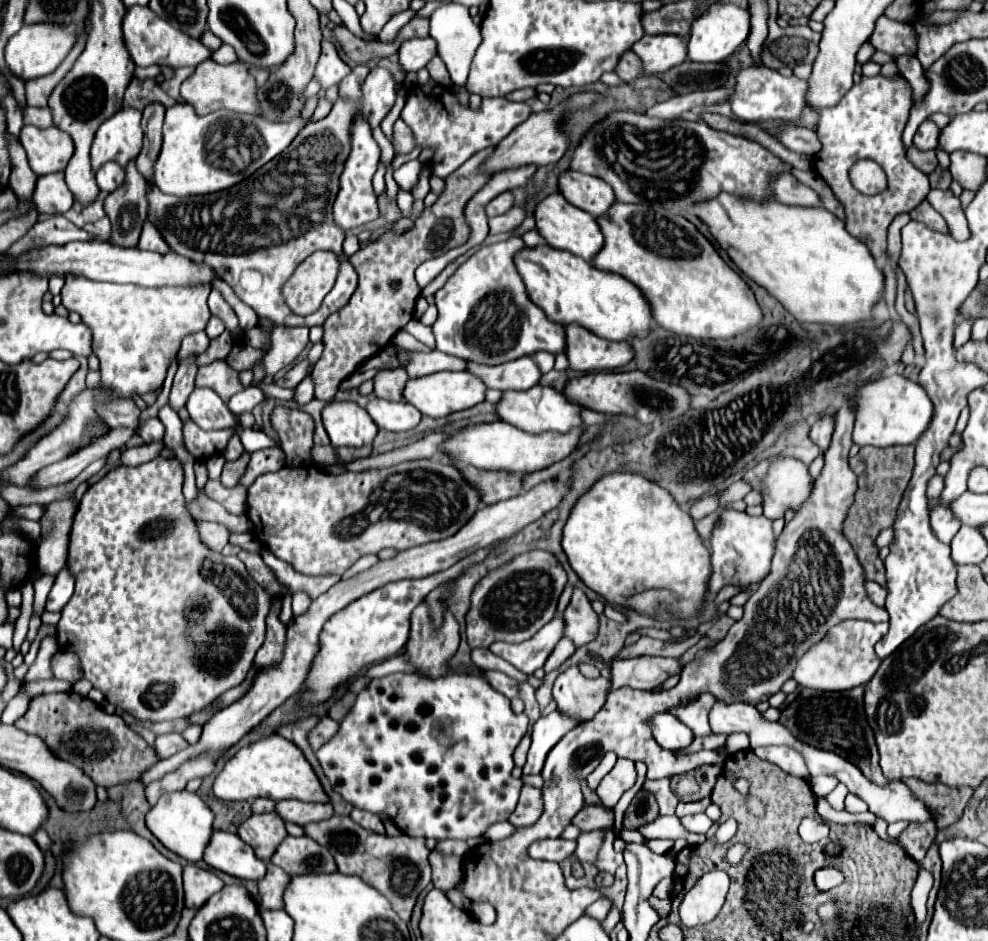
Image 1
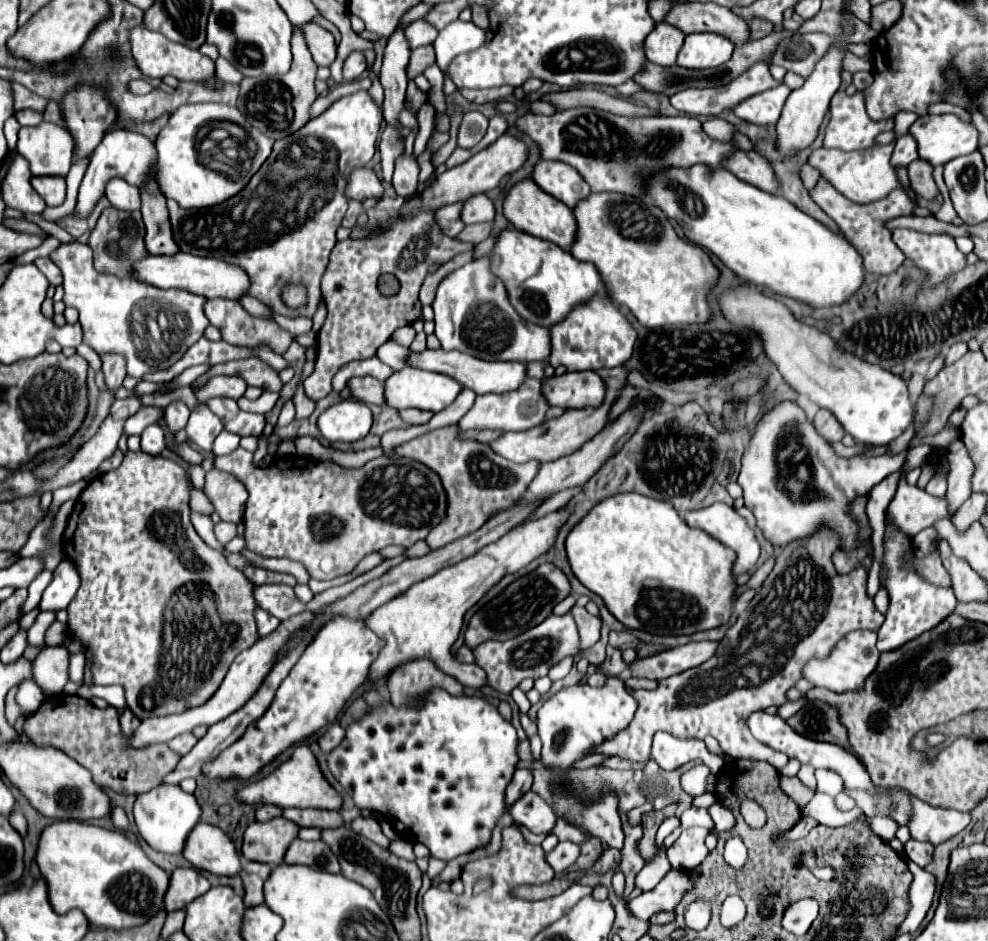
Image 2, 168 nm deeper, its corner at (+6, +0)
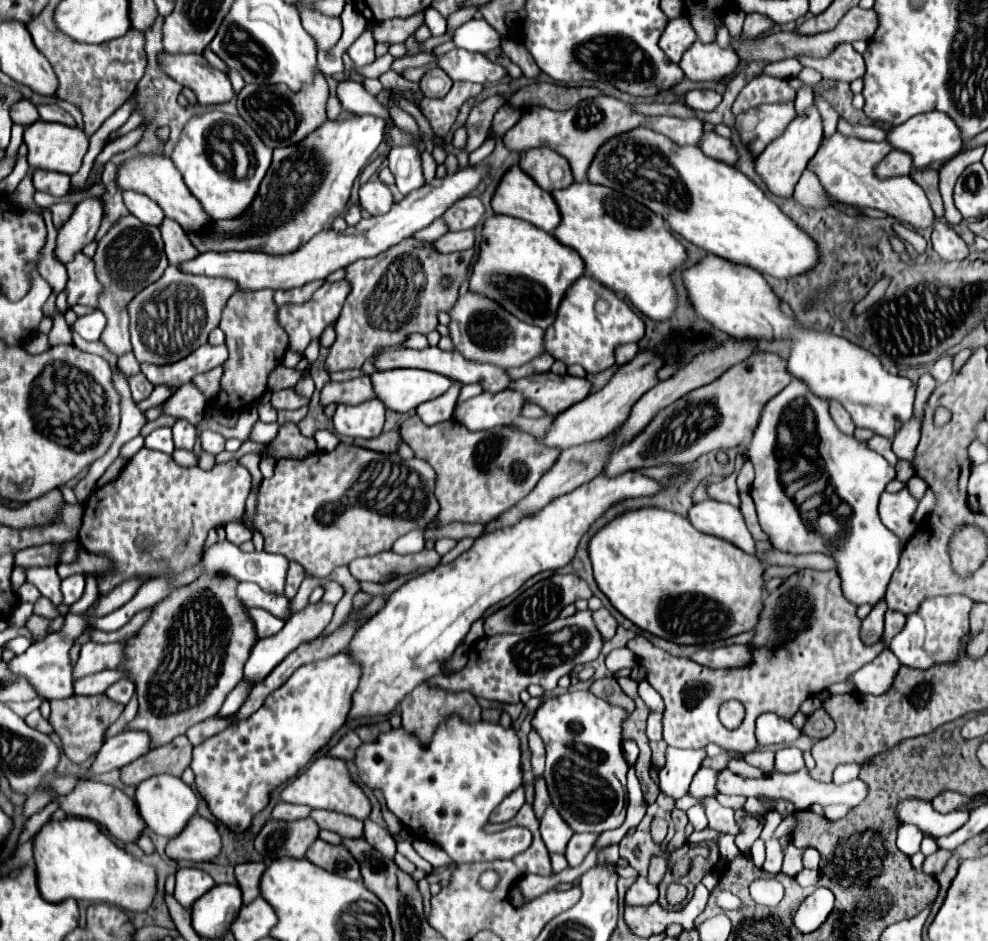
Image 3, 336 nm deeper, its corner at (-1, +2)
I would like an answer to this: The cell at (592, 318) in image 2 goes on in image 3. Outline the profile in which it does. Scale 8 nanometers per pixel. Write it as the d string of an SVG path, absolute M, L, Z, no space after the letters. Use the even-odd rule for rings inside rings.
M584 275L576 287L568 289L568 297L560 303L556 321L546 329L544 345L546 351L566 365L582 365L586 373L600 373L616 363L614 351L626 343L638 343L644 337L644 321L630 309L630 305L600 285L594 277ZM596 303L604 303L606 309L600 313Z

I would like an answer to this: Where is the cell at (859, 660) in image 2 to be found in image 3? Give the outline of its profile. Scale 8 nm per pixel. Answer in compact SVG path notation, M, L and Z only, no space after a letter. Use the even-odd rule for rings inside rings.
M884 649L874 661L854 671L848 681L856 687L858 693L880 695L888 691L888 685L892 685L892 677L896 675L898 667L900 661L896 661L896 655L890 649Z

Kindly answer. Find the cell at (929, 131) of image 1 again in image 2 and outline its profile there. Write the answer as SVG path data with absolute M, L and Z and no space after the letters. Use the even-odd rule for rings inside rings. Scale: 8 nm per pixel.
M903 135L895 145L891 165L893 167L907 167L915 159L917 159L917 143L911 135Z

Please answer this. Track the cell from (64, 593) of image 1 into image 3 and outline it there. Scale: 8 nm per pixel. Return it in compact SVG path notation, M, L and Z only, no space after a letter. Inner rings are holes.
M70 575L62 579L62 603L72 605L84 593L84 575Z

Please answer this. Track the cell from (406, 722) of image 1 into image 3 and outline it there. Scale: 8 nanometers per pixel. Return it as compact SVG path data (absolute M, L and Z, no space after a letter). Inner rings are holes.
M448 715L434 731L430 743L420 743L420 739L406 731L404 727L390 729L378 735L372 743L362 743L356 749L354 765L358 777L370 789L382 791L388 809L400 819L402 827L416 839L426 839L436 843L446 855L456 863L472 861L494 861L494 859L512 859L528 847L488 847L488 833L484 825L490 819L490 813L510 795L516 787L522 785L522 765L520 765L520 739L510 727L502 727L492 721L464 721L460 715Z

